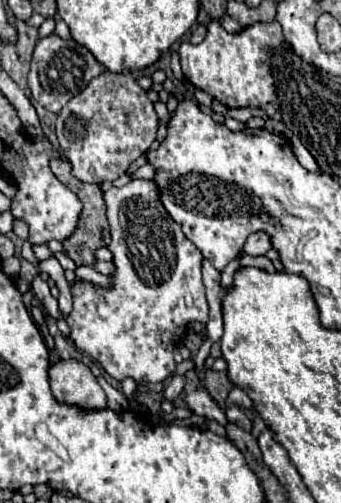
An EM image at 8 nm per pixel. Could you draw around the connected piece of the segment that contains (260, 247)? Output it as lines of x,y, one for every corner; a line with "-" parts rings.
254,233
248,237
246,245
244,245
244,253
246,255
252,255
252,257
260,257
260,255
266,255
266,251
270,251
272,245
270,245
270,239
266,233

